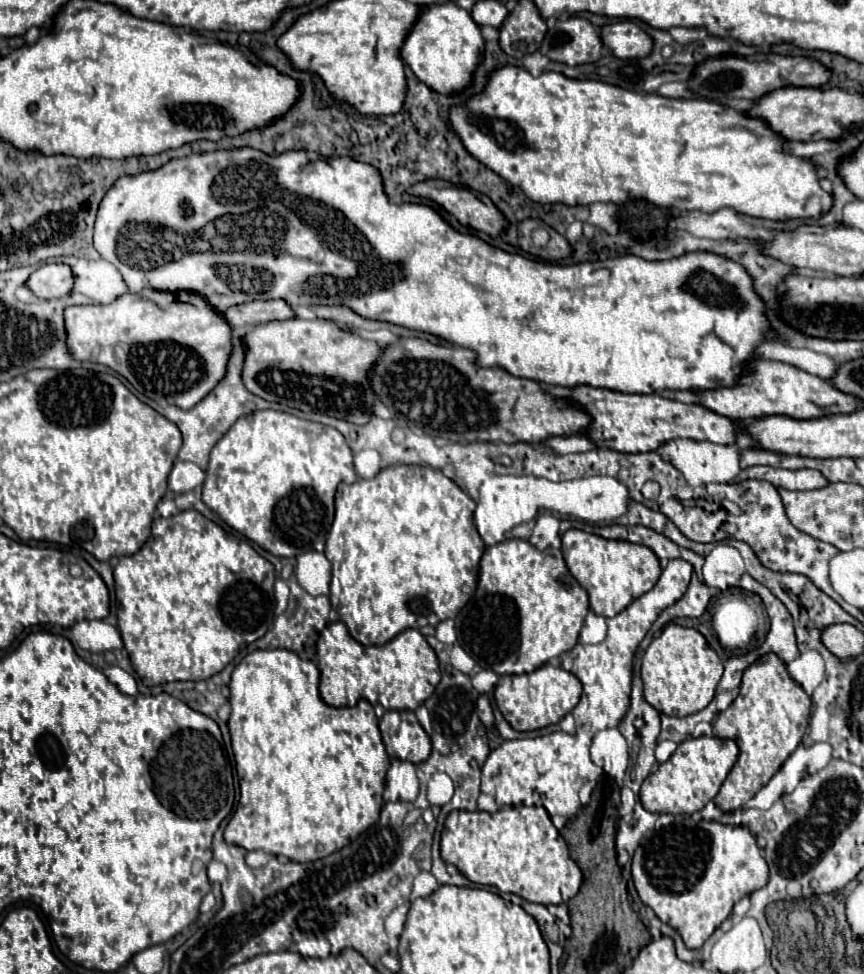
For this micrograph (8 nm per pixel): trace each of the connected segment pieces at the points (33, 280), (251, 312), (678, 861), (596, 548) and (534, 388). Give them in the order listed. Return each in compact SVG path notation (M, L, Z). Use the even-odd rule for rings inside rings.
M43 264L27 278L25 286L43 300L63 298L73 286L73 274L65 264Z
M253 300L247 304L233 306L231 310L223 312L227 322L233 328L239 326L255 326L255 324L265 324L273 320L289 320L297 318L295 310L285 302L285 300Z
M689 816L661 818L651 838L633 854L633 882L639 898L657 914L659 920L673 926L687 948L701 948L715 928L731 914L731 908L743 896L763 888L769 880L769 866L755 842L755 836L745 826L727 826L719 822L693 822Z
M571 528L563 534L561 550L569 572L587 590L591 610L599 616L615 616L623 612L633 600L649 592L661 576L659 558L647 546L625 540L605 540L601 536Z
M401 338L395 346L387 346L383 358L371 372L371 386L379 400L391 410L393 418L401 426L409 426L413 432L425 432L427 436L441 436L449 442L545 442L553 436L585 434L591 426L591 416L585 408L569 398L555 396L541 388L539 382L511 376L499 366L483 368L477 364L477 354L461 346L439 346L421 338Z

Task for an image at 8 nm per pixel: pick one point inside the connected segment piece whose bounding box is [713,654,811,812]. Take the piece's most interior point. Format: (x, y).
(768, 719)

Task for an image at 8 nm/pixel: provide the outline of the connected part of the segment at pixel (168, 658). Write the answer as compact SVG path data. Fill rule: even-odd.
M185 510L171 518L155 518L151 524L149 540L141 546L139 552L135 552L131 556L121 556L119 564L113 570L113 576L115 576L115 592L117 592L117 602L119 602L119 612L117 612L119 632L125 642L125 648L129 652L131 664L145 686L157 686L157 684L175 682L175 680L207 680L207 678L211 678L213 674L221 672L237 656L237 652L243 646L259 640L269 630L267 618L275 618L273 616L273 612L275 612L275 596L273 596L275 568L273 568L273 564L269 560L265 560L263 556L259 556L245 540L239 540L239 538L227 534L219 524L211 522L197 510Z

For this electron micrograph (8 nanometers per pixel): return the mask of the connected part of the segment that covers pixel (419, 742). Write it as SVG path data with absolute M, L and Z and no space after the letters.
M409 710L385 712L379 722L387 754L399 760L421 764L431 754L431 740L421 728L417 716Z

